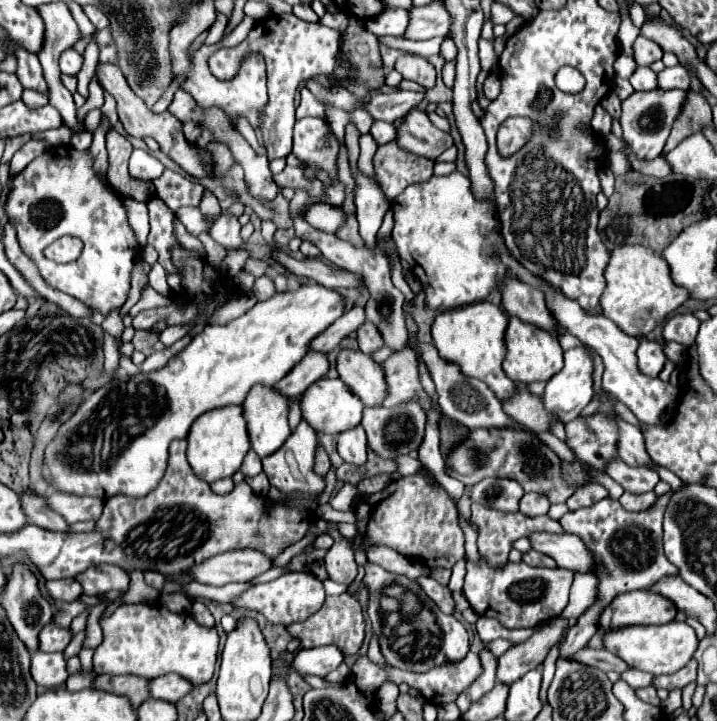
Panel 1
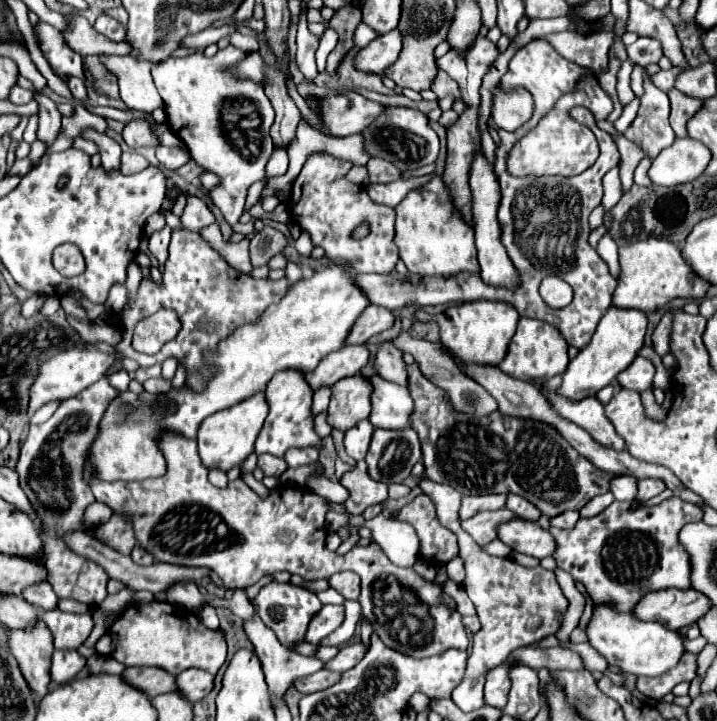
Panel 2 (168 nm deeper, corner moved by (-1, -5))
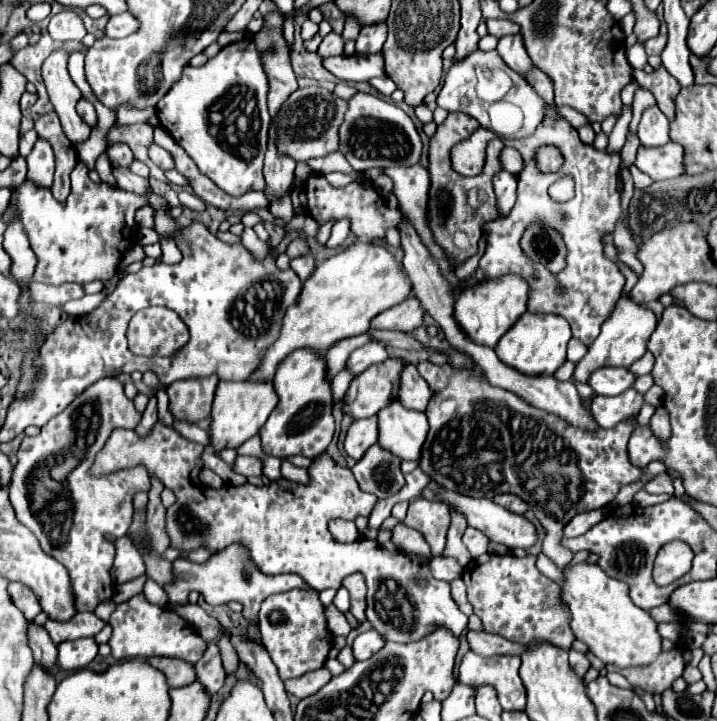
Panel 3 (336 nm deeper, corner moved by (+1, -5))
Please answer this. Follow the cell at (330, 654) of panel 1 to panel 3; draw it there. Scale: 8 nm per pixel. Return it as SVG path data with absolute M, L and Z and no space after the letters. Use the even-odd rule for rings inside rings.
M375 630L359 634L355 638L355 642L353 642L353 656L355 656L355 660L367 660L367 658L371 658L377 650L383 648L383 642L385 640Z

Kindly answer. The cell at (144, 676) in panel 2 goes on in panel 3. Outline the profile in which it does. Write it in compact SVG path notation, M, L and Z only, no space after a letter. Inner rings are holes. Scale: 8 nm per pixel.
M149 658L147 662L165 674L167 684L171 688L189 686L189 684L195 682L195 668L193 668L193 664L177 662L175 658Z

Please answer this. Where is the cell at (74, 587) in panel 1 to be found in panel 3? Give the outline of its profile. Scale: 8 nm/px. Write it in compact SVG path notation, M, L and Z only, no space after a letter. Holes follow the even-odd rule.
M11 582L9 586L11 596L15 598L15 604L19 606L19 610L23 610L27 620L33 620L39 612L41 612L41 604L39 598L33 594L33 590L29 590L25 584L21 582Z

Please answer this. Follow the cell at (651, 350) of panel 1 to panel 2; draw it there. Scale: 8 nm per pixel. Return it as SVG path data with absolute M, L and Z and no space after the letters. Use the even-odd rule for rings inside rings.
M637 356L637 358L633 360L633 364L631 364L629 368L625 368L625 370L617 376L615 382L617 382L621 388L625 388L625 390L643 392L643 390L651 388L653 374L655 374L655 366L653 366L649 360Z

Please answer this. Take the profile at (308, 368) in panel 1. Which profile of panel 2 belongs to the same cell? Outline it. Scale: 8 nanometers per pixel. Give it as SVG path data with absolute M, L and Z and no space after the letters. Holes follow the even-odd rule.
M345 346L343 350L323 358L313 372L305 374L305 378L313 386L313 390L317 390L323 384L331 386L341 378L359 374L359 370L367 362L369 362L369 350L365 346Z

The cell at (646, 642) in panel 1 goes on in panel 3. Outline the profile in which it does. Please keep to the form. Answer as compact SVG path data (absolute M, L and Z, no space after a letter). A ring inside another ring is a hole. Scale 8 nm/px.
M577 564L573 568L565 568L565 586L563 586L563 602L569 604L569 610L573 614L571 618L571 630L573 634L587 644L589 652L593 652L597 658L601 658L605 664L615 664L619 668L631 668L631 666L649 666L657 660L661 654L661 634L657 632L657 622L651 618L651 614L639 606L635 606L627 594L627 584L609 578L599 570L595 564Z

